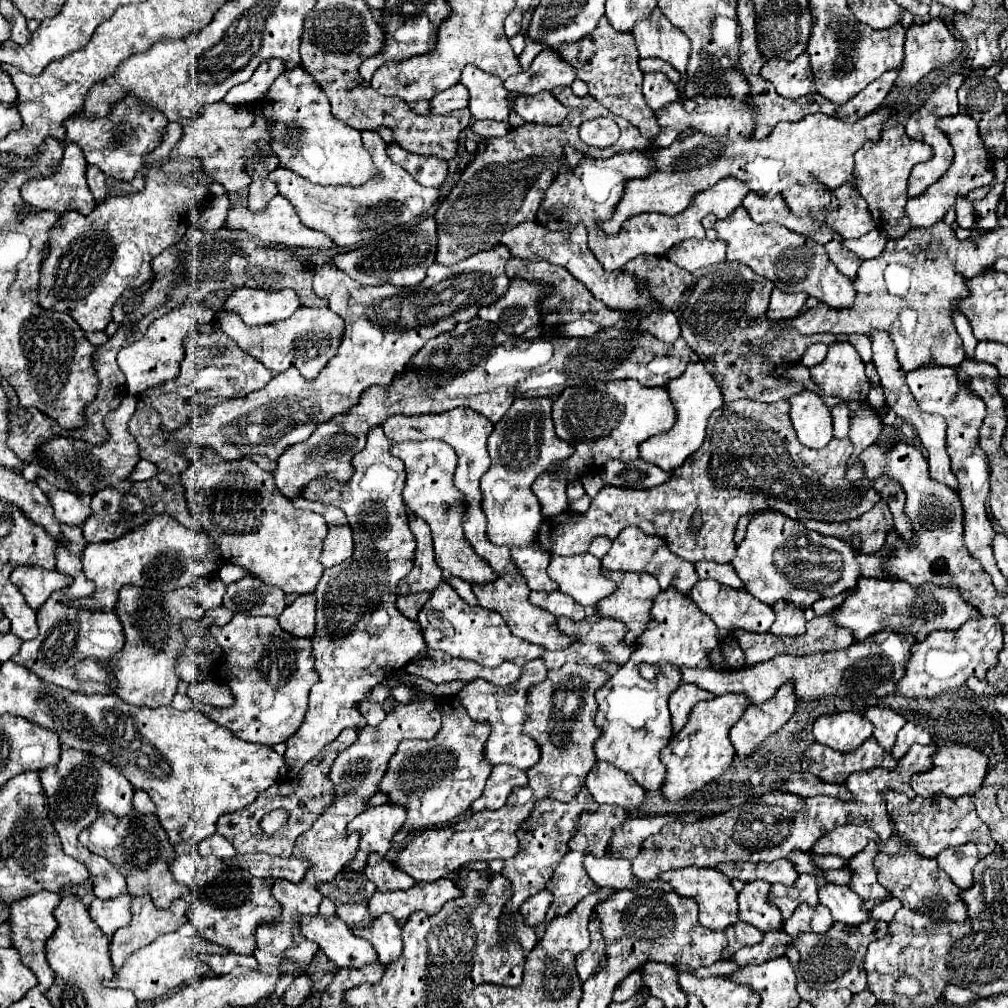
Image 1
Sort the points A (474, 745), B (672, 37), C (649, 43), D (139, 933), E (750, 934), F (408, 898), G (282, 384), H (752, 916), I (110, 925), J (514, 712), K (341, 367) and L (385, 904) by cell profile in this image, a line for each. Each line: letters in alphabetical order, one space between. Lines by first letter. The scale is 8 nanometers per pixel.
A
B C
D
E
F L
G K
H
I
J

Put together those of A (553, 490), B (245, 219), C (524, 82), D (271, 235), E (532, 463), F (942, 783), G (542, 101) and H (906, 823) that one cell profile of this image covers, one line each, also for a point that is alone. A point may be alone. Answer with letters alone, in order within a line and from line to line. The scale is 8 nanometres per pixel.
A
B D
C
E
F
G
H

